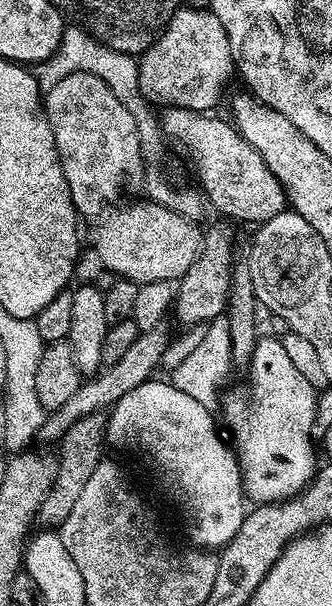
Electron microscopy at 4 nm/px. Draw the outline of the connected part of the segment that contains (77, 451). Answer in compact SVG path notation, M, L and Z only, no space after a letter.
M104 410L93 411L87 416L79 418L59 440L61 452L56 452L57 472L51 489L47 489L47 497L43 497L43 505L39 505L35 519L42 528L57 529L71 513L79 493L87 486L87 477L95 473L95 465L103 462L104 451L107 451L105 424L107 415Z

